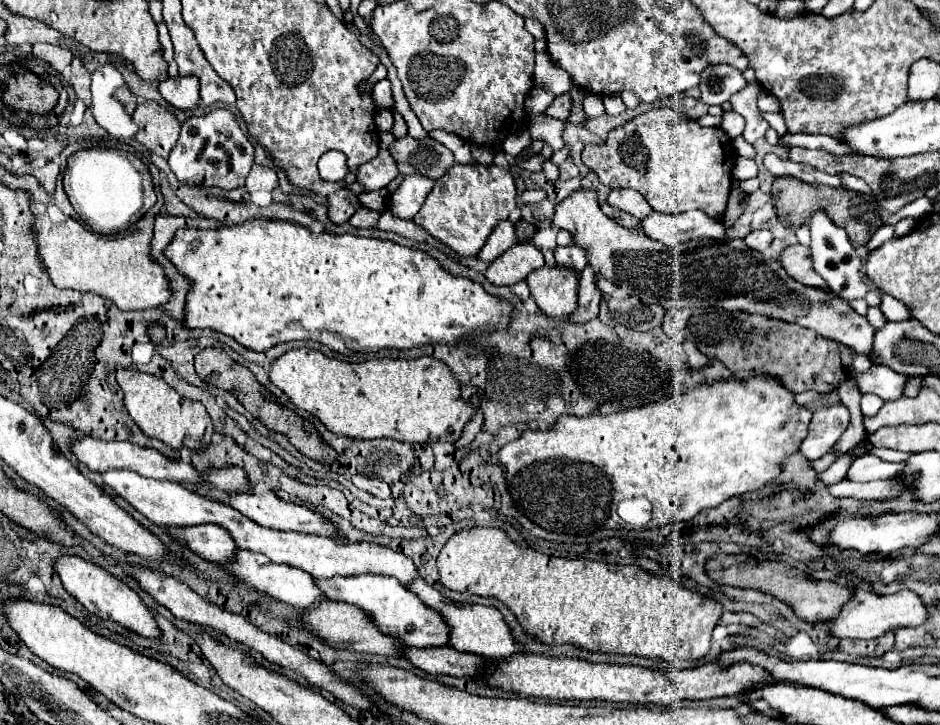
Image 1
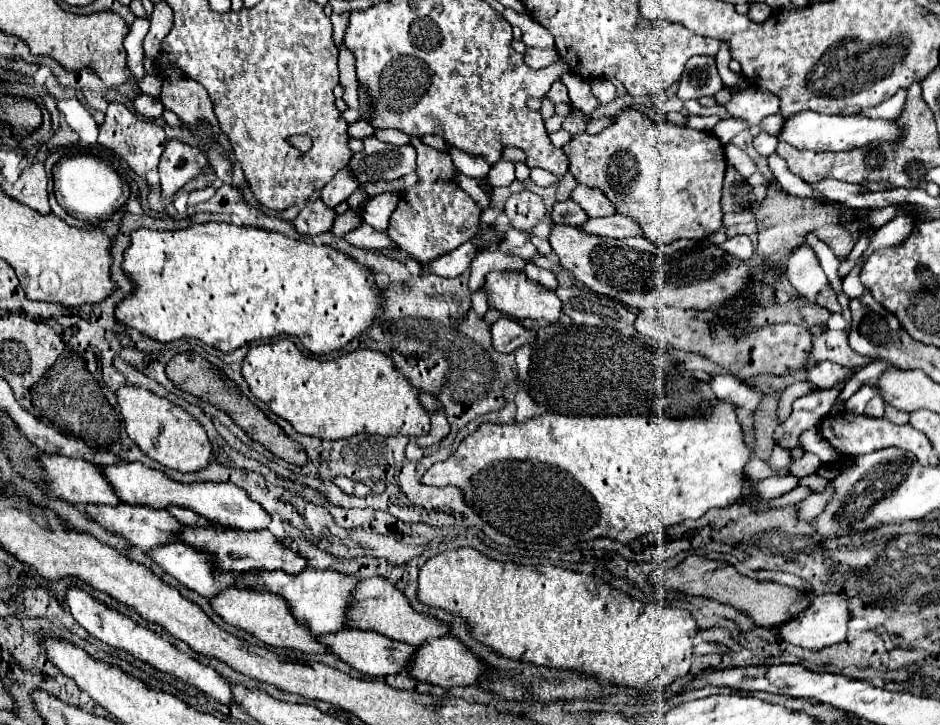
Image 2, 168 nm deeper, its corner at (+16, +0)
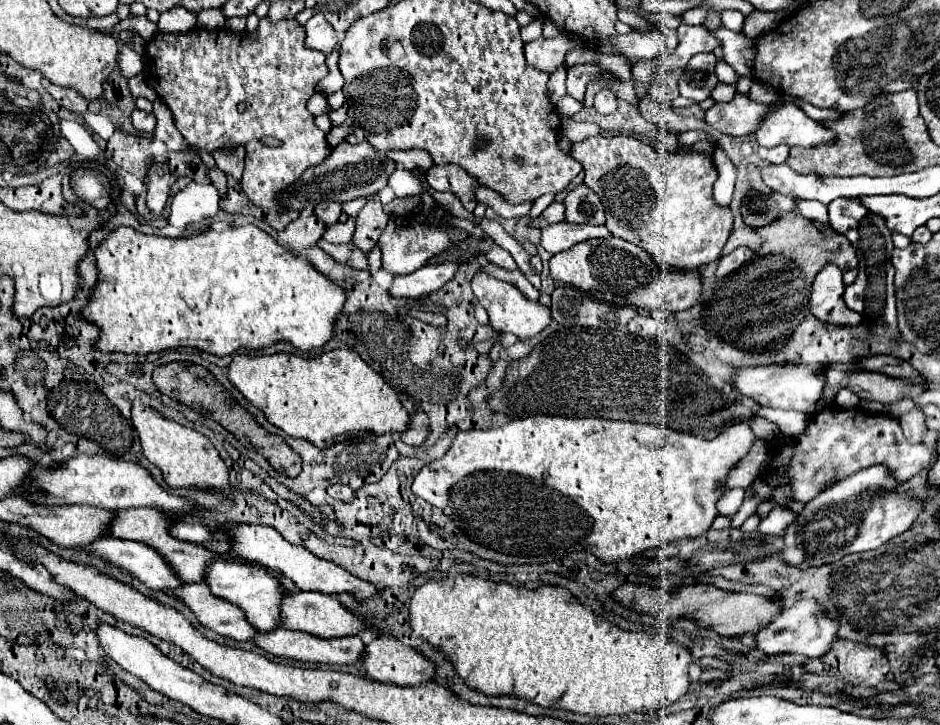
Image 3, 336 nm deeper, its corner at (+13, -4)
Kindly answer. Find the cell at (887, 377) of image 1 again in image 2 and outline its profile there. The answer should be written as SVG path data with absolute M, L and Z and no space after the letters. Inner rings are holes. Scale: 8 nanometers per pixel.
M824 361L808 367L806 375L808 375L808 381L818 389L832 389L836 385L846 385L856 375L856 369L848 369L848 367Z

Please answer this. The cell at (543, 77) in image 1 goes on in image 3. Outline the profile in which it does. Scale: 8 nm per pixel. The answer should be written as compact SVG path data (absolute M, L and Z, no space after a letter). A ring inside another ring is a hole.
M537 15L537 17L533 17L533 19L531 19L531 23L529 23L529 25L523 25L523 27L521 27L523 43L529 43L529 41L533 41L533 39L541 37L543 21L545 21L545 17L543 17L543 15Z

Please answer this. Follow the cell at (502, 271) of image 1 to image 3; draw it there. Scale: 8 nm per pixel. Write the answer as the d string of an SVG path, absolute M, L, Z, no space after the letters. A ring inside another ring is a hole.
M487 263L485 269L487 269L487 273L491 273L493 277L503 279L503 281L515 285L527 299L531 299L531 301L539 301L539 291L527 281L527 277L525 277L519 269L517 269L517 271L505 271L505 269L495 267L495 265L491 265L491 263Z

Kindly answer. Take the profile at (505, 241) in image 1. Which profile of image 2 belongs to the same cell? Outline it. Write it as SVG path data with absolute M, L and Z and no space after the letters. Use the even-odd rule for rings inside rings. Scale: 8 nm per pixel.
M468 241L468 243L462 243L458 249L434 259L422 271L430 271L440 277L458 277L470 267L476 253L478 253L478 247L472 241Z

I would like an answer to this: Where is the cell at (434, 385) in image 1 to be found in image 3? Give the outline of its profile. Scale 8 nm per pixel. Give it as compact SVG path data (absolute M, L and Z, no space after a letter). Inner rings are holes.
M335 349L315 357L299 357L289 353L261 357L235 355L227 367L227 377L251 405L259 407L265 413L271 425L279 427L291 437L307 439L319 449L327 449L339 441L355 437L357 433L399 433L405 431L409 423L405 407L399 403L399 395L351 349Z

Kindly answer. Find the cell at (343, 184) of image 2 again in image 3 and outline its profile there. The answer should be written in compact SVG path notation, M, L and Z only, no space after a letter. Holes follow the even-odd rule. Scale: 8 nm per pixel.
M323 201L323 205L315 207L315 217L319 219L319 223L331 227L331 223L337 223L341 215L341 203L333 203L333 201Z

